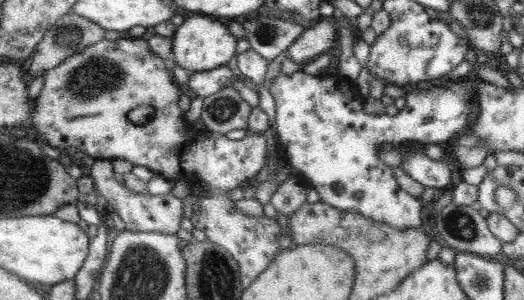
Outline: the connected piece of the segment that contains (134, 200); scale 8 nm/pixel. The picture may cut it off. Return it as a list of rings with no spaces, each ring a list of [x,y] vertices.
[[[95,160],[87,173],[94,179],[97,192],[106,197],[113,209],[125,223],[125,229],[131,232],[157,232],[165,234],[176,234],[180,229],[183,219],[183,200],[173,194],[153,195],[135,193],[125,185],[115,180],[114,169],[106,160]]]

